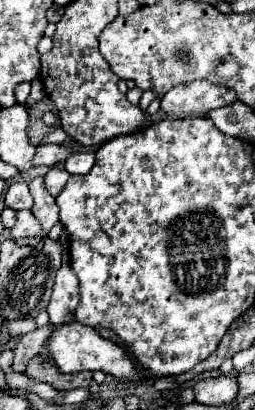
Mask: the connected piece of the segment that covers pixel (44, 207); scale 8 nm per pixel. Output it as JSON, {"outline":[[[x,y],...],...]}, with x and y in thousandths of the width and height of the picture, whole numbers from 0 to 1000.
{"outline":[[[137,432],[129,446],[114,446],[114,461],[122,461],[122,476],[137,485],[137,500],[129,500],[129,524],[161,539],[169,559],[192,568],[200,554],[231,539],[231,510],[224,510],[224,495],[216,485],[184,471],[176,451],[169,451],[169,432]]]}

